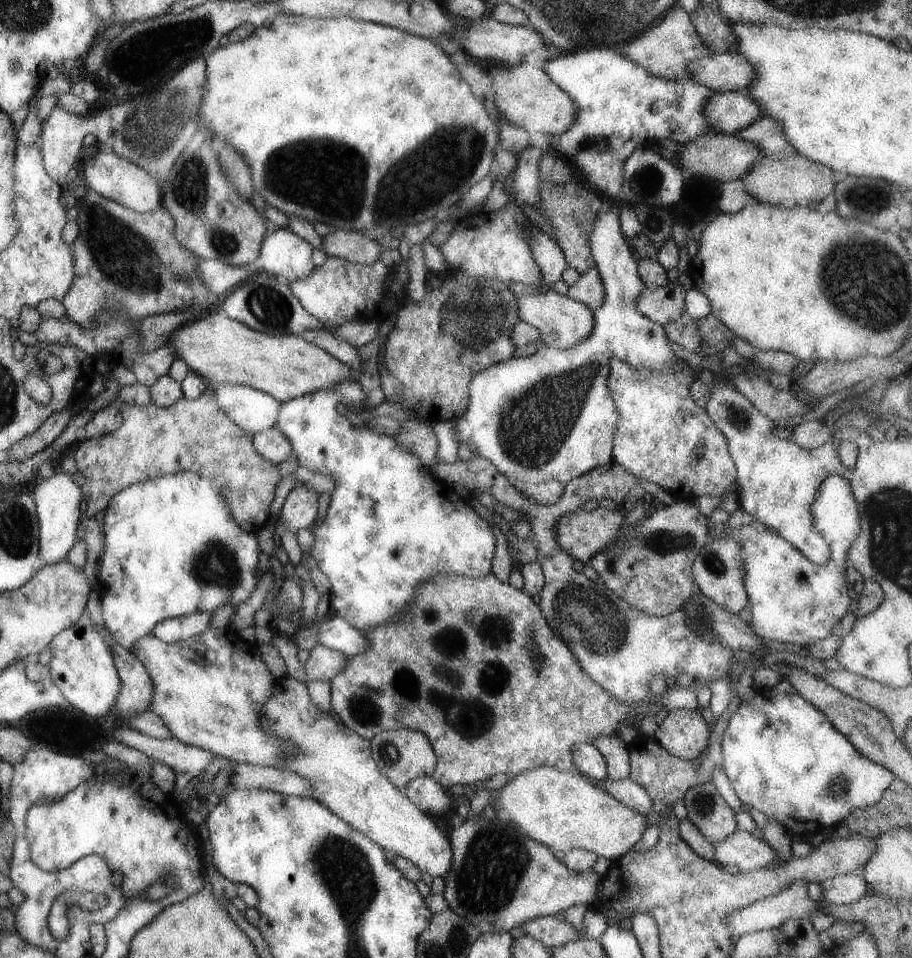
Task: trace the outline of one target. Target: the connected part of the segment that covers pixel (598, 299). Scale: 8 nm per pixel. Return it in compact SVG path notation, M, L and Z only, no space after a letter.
M590 264L589 269L580 275L578 281L569 286L568 296L593 311L602 306L603 284L600 273L594 265Z

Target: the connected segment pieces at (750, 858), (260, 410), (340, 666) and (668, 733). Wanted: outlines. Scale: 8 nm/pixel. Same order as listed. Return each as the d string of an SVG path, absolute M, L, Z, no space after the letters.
M740 829L725 841L715 845L715 850L716 864L738 866L740 871L769 866L777 856L766 841Z
M225 385L215 388L218 406L243 431L256 433L276 426L283 405L270 394L246 385Z
M317 643L310 652L308 662L304 664L307 680L303 684L305 685L309 680L331 681L336 675L339 675L343 670L346 670L348 662L349 657L344 653L332 650L331 648L326 648L325 646L322 646L322 644Z
M674 709L657 726L652 737L666 752L692 760L707 748L712 734L700 709Z

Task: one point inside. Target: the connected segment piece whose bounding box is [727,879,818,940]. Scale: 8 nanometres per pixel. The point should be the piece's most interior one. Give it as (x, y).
(793, 902)

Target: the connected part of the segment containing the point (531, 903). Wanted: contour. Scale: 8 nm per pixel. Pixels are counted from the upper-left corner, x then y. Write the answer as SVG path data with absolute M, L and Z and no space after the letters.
M486 814L466 819L460 826L454 827L449 838L453 857L450 870L444 876L445 890L442 896L452 912L466 918L481 933L508 933L527 920L564 912L574 904L591 907L602 876L592 870L582 872L570 870L563 861L557 859L555 851L524 835L518 827L507 822L500 814L492 818L492 828L490 828L490 820L484 816Z

